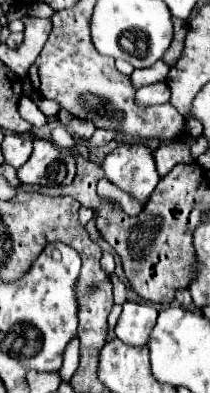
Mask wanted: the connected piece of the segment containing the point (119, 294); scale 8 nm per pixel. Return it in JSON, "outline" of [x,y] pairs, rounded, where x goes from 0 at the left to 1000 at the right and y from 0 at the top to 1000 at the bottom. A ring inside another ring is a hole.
{"outline":[[[533,700],[533,725],[543,725],[543,771],[581,776],[600,766],[600,725],[552,700]]]}

